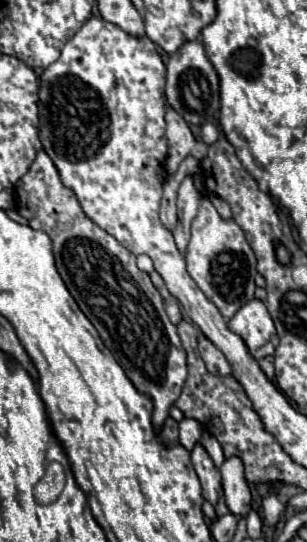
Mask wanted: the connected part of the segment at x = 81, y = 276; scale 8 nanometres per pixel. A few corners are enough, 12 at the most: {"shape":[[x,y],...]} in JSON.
{"shape":[[46,151],[18,213],[162,427],[186,353],[134,253],[86,217]]}

